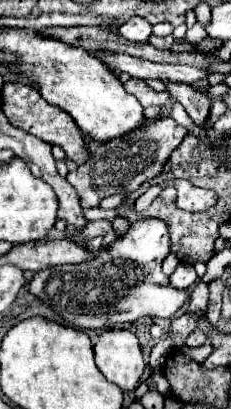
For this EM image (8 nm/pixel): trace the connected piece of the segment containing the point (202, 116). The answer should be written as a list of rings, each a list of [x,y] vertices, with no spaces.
[[[162,80],[162,84],[166,84],[166,90],[170,92],[170,96],[184,106],[186,114],[196,124],[204,124],[206,122],[208,108],[210,108],[210,98],[206,98],[204,94],[200,94],[198,90],[194,90],[190,84],[184,84],[184,82]]]

